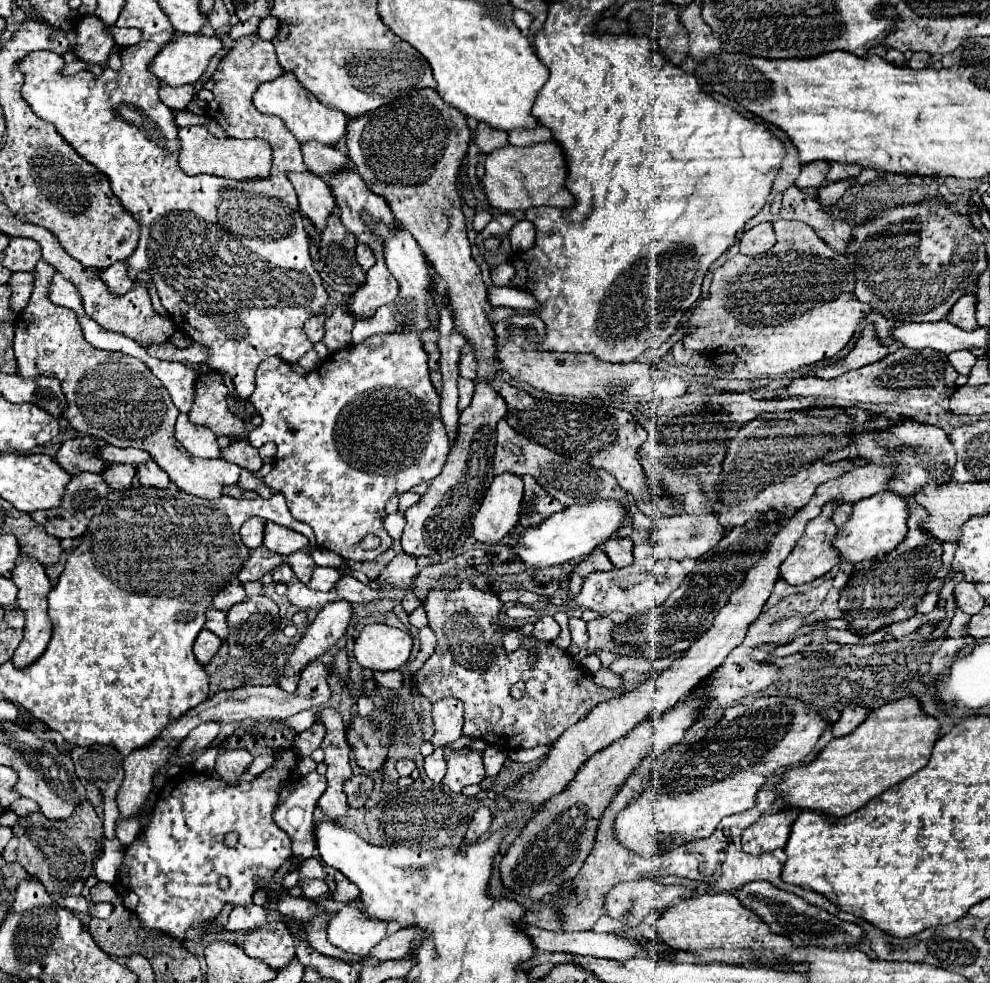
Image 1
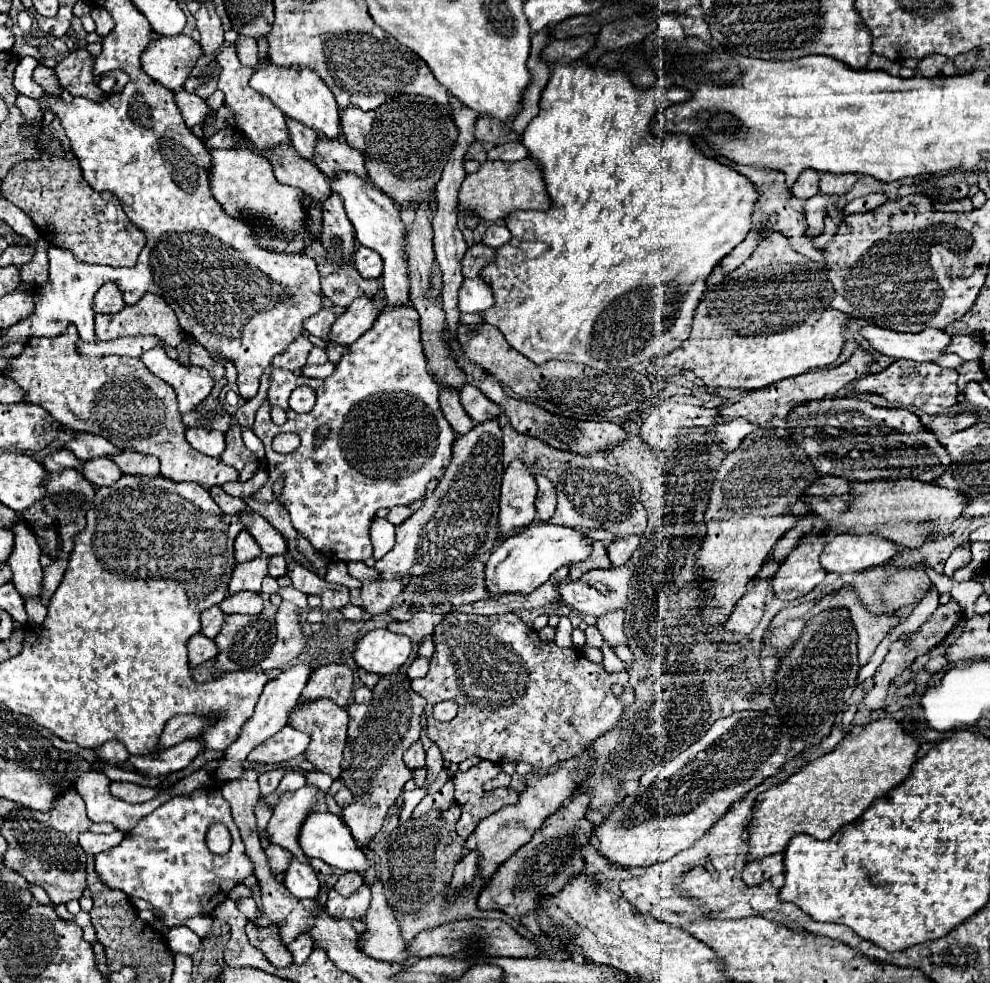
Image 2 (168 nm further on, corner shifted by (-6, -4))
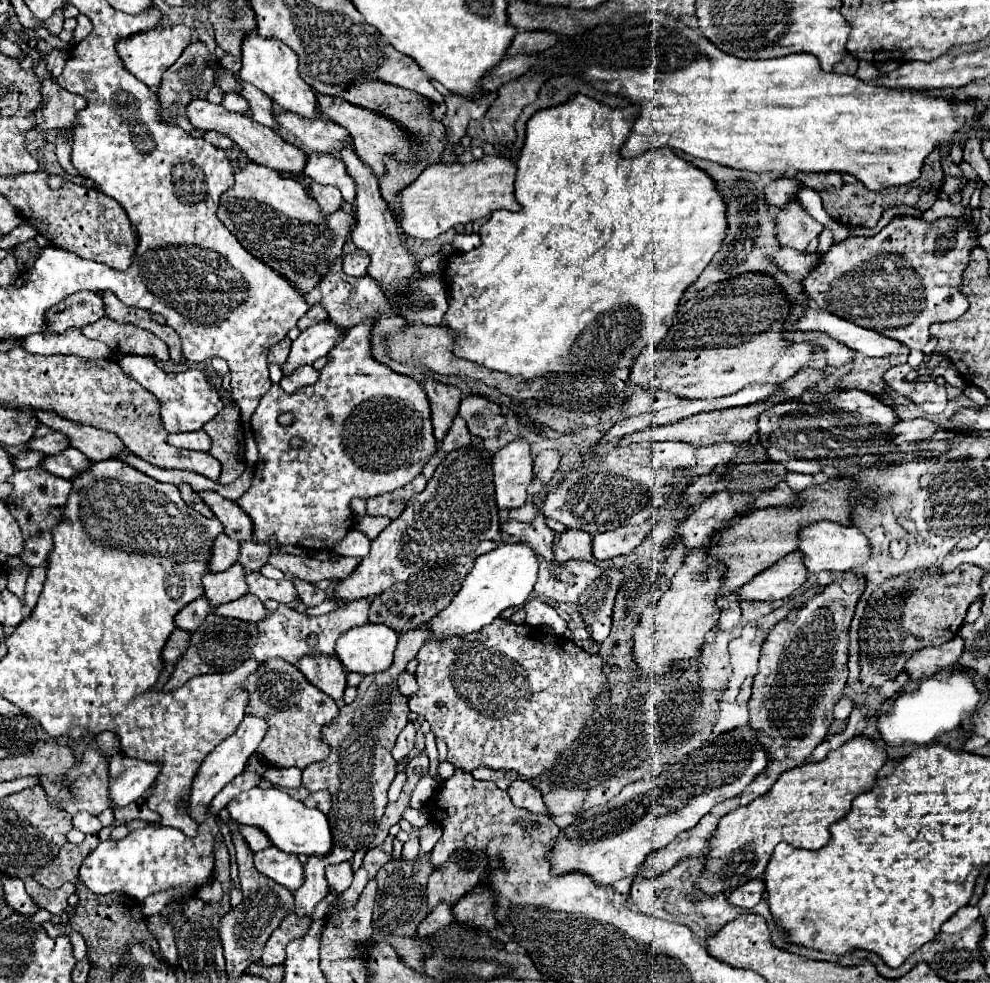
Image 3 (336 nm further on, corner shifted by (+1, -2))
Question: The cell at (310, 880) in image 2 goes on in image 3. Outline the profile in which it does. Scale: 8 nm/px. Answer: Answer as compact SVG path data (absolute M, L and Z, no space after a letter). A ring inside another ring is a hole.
M270 846L254 854L254 866L260 874L272 878L274 882L286 886L288 890L298 890L304 882L304 868L294 854L286 854L276 846Z

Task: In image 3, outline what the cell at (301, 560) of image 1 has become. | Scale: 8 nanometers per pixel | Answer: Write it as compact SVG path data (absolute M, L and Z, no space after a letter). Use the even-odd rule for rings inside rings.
M294 580L294 584L296 584L296 592L298 592L298 598L302 600L302 604L306 604L306 606L318 606L320 602L326 600L324 590L318 590L314 584L302 582L302 580Z

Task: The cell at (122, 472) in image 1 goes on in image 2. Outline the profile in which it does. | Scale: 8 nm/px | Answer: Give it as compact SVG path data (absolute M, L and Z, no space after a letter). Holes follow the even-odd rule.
M93 458L83 464L81 472L95 486L111 486L123 476L119 466L109 458Z

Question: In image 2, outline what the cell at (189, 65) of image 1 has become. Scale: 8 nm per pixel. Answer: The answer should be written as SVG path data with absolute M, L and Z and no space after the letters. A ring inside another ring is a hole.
M161 36L147 46L141 56L141 66L155 82L177 92L189 80L189 74L201 54L201 46L189 36Z

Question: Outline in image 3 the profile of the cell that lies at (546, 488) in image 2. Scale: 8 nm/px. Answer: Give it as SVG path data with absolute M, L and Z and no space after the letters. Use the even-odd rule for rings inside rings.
M544 450L540 452L536 458L534 458L534 476L542 482L542 484L548 484L554 476L554 472L558 470L558 464L560 464L560 452L556 450Z

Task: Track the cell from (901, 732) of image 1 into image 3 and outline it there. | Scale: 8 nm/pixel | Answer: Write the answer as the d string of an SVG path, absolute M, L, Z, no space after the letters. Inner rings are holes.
M854 736L842 748L832 750L824 762L818 762L818 764L808 762L804 766L784 772L766 794L762 794L748 806L742 806L742 808L726 814L720 820L718 828L714 830L714 834L708 842L710 846L706 852L706 866L704 866L702 876L696 880L696 886L702 890L702 894L708 894L708 896L730 894L734 888L762 876L762 872L768 866L768 860L772 856L772 850L780 842L786 842L794 848L806 848L806 850L822 848L830 840L828 828L850 812L850 804L858 794L862 794L874 786L876 774L884 766L884 762L886 762L886 752L882 748L876 748L876 744L868 738Z

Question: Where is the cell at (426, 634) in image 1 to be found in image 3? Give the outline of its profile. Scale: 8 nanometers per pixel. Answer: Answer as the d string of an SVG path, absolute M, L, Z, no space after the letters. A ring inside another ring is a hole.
M402 672L402 676L398 676L398 690L402 696L410 698L414 696L414 692L418 692L418 684L416 684L416 678L408 672Z

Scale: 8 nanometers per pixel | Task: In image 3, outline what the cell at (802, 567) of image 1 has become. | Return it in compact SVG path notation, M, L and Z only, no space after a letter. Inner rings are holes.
M790 552L776 564L754 576L738 590L740 600L782 600L800 588L806 580L806 568L800 552Z

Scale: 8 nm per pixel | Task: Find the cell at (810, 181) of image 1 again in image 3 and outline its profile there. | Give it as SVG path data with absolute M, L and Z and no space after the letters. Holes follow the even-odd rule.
M778 178L774 182L770 182L764 190L762 196L766 200L768 206L776 206L782 208L786 206L790 200L796 198L796 190L798 190L798 180L796 178Z

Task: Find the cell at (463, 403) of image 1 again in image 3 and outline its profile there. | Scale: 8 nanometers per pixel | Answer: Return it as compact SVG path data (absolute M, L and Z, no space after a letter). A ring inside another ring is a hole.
M464 396L460 402L458 414L466 420L470 434L478 436L482 440L498 436L498 432L504 424L500 406L482 396Z

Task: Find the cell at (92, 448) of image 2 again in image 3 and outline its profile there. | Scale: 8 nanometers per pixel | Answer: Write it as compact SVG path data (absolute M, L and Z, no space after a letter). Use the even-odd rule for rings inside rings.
M50 432L50 434L42 436L42 438L36 438L36 436L30 438L30 444L26 444L26 446L32 448L32 450L38 450L42 454L60 454L64 448L70 446L70 442L68 442L68 438L64 434Z

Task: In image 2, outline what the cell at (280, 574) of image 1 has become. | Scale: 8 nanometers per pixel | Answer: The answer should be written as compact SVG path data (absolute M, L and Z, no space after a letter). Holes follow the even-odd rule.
M273 556L269 558L269 576L281 578L287 574L287 562L283 556Z

